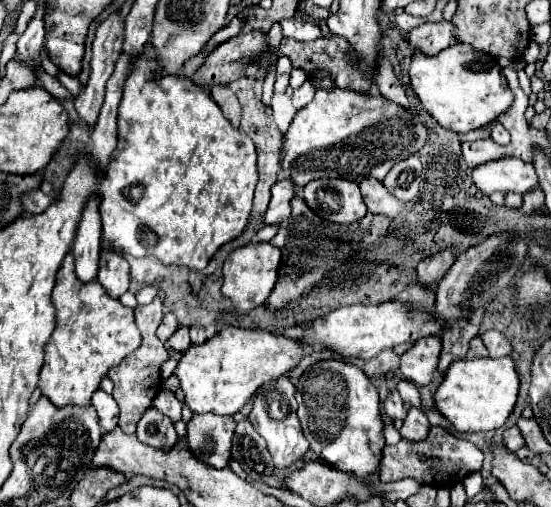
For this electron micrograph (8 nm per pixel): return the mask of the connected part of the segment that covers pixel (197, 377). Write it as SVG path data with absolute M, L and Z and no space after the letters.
M224 327L202 345L192 345L180 359L176 375L186 395L186 405L194 413L234 415L252 395L266 383L284 377L298 367L304 353L302 341L286 333L272 333L268 329L242 329Z

